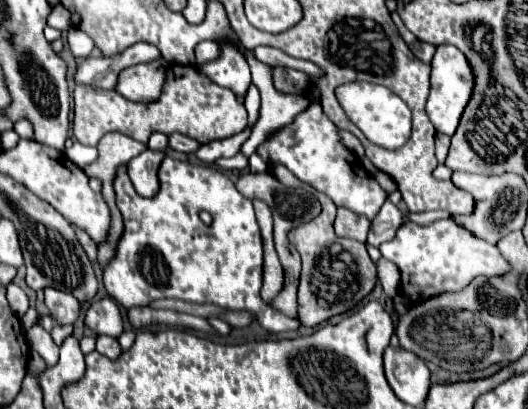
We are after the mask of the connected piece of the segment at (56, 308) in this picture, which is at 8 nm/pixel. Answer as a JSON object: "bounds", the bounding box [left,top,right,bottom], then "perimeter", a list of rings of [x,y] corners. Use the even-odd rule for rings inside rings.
{"bounds":[45,290,79,324],"perimeter":[[[45,290],[45,304],[57,324],[73,324],[79,318],[79,302],[67,292]]]}

